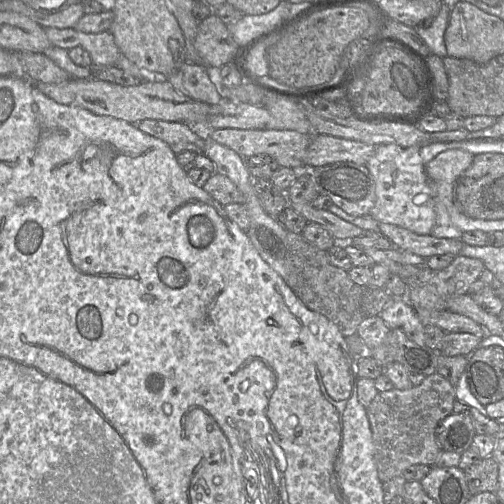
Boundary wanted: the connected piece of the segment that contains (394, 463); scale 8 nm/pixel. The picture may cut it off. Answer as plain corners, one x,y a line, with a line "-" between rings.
435,372
410,389
378,392
366,408
375,445
375,462
382,483
402,476
410,466
424,464
433,467
442,452
435,431
439,423
453,413
455,387

